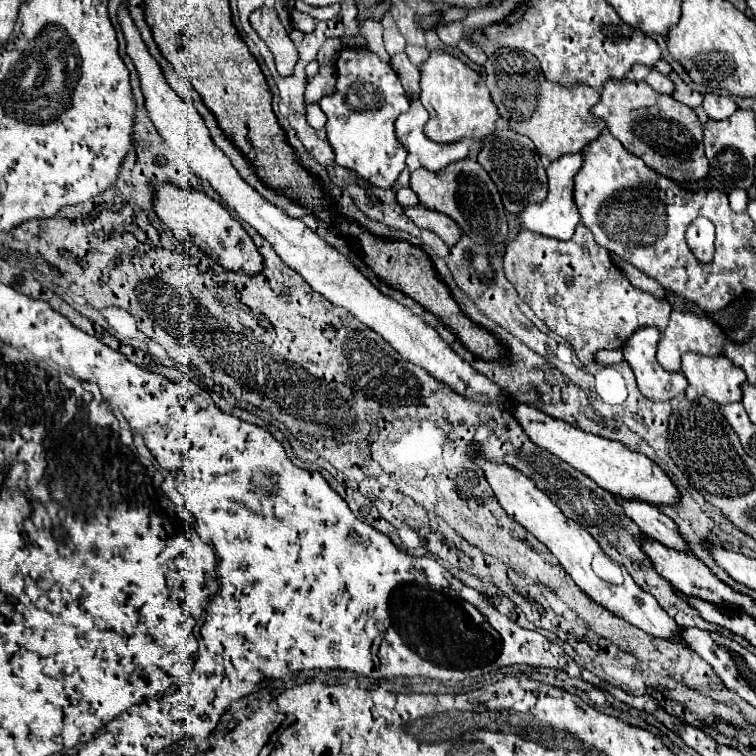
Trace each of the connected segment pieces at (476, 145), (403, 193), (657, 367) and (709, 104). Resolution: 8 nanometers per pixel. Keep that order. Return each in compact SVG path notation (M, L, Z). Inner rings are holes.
M419 100L411 102L411 108L395 120L397 138L409 154L415 154L423 168L441 170L451 162L469 158L471 150L481 150L481 140L459 140L451 144L437 144L425 134L425 124L429 120L427 110Z
M407 186L407 188L401 188L401 190L397 192L397 202L399 202L401 206L415 206L419 200L417 200L417 194Z
M643 326L623 346L623 356L635 372L641 394L649 400L669 400L685 392L687 380L679 372L667 372L655 358L661 338L659 328Z
M705 94L705 100L703 100L703 110L707 112L709 118L713 120L723 120L727 116L733 114L733 110L737 110L737 104L727 98L727 96L719 96L719 94Z

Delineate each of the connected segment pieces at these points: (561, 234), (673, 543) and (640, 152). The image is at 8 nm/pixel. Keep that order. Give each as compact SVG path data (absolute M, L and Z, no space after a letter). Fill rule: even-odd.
M583 152L565 154L559 160L555 160L555 162L549 164L549 168L547 168L549 194L547 194L547 198L543 202L533 204L533 206L525 208L519 214L523 228L527 228L531 232L537 232L537 234L543 234L543 236L549 236L549 238L557 238L557 240L569 240L573 236L575 226L581 222L577 204L573 200L573 184L575 184L573 178L581 170L581 166L583 166Z
M619 500L621 506L625 508L627 516L633 518L633 522L653 540L665 544L667 548L673 548L677 552L687 552L691 554L691 548L687 542L681 538L681 532L677 524L665 516L661 510L653 508L651 504L625 504L625 500Z
M609 78L601 88L601 98L593 106L593 116L605 120L609 132L645 164L669 176L675 182L699 180L709 172L709 162L703 154L701 122L693 108L677 102L669 94L655 92L645 82L629 82Z

